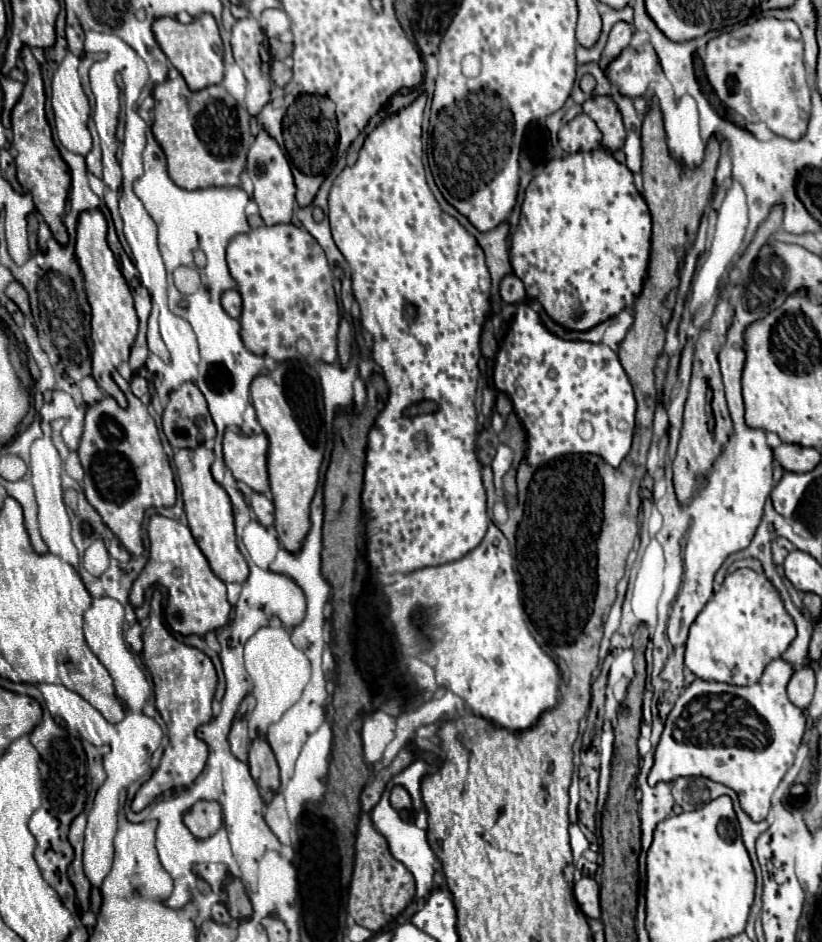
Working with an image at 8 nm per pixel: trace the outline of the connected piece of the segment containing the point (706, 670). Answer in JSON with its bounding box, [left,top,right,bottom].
[685,569,795,685]

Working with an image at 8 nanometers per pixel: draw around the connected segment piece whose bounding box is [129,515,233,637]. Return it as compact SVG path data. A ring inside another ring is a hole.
M153 515L147 527L147 535L151 541L149 547L149 561L141 575L135 579L129 594L129 603L132 606L141 606L144 602L145 590L153 583L167 587L169 601L165 607L165 619L169 627L187 637L199 635L205 637L211 631L217 631L229 623L231 617L231 603L227 601L225 583L211 571L203 551L195 543L187 525L179 521L167 519L163 515Z

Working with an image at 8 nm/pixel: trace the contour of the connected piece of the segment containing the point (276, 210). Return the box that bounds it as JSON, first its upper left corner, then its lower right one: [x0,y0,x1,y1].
[247,129,295,225]

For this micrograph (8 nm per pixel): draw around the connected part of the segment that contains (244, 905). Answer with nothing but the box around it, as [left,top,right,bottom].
[227,879,253,921]

